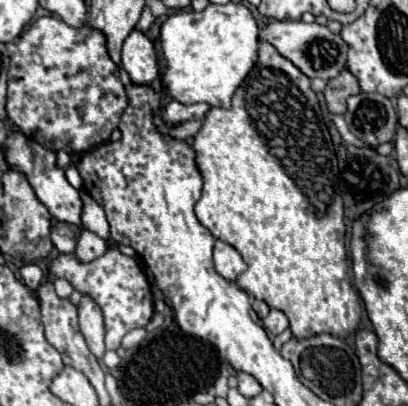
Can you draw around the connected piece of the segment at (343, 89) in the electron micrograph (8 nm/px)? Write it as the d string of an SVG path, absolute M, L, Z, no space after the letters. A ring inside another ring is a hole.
M344 69L336 79L330 79L326 89L324 89L328 111L330 113L344 113L346 111L346 99L350 95L356 95L358 91L360 91L360 85L358 85L356 77L348 69Z

